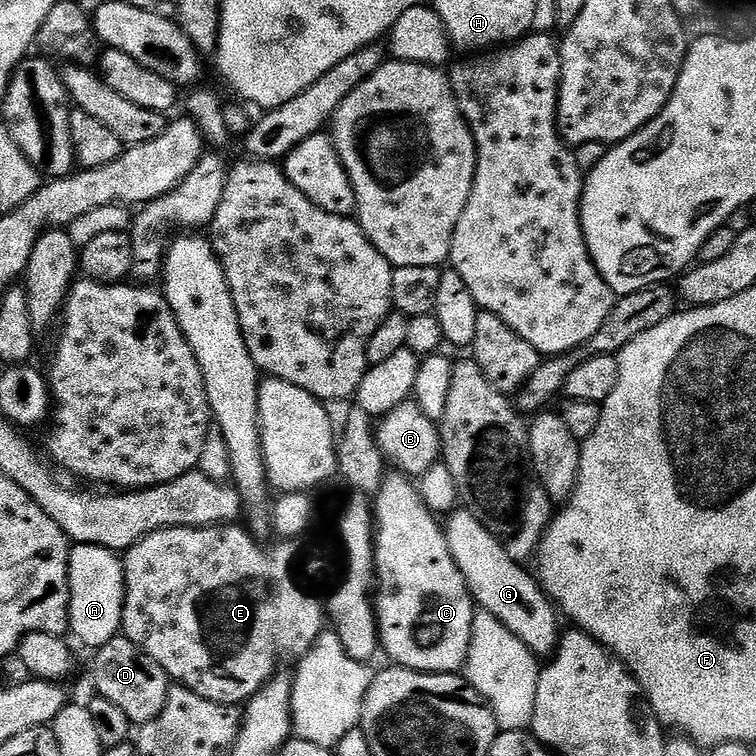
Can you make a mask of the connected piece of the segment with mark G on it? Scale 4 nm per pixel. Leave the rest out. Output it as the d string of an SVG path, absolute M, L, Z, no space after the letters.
M457 510L447 520L450 552L454 554L454 562L458 562L458 570L462 570L466 578L473 601L483 611L494 614L494 618L498 618L498 622L502 622L502 626L510 630L515 638L521 639L537 658L555 656L562 635L561 617L557 605L548 599L540 587L539 579L533 573L531 576L516 561L519 559L507 551L505 541L497 533L491 532L473 512Z

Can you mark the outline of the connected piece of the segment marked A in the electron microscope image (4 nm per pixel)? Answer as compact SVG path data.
M76 544L68 553L70 610L68 626L86 647L98 650L121 635L124 623L124 562L111 548Z

